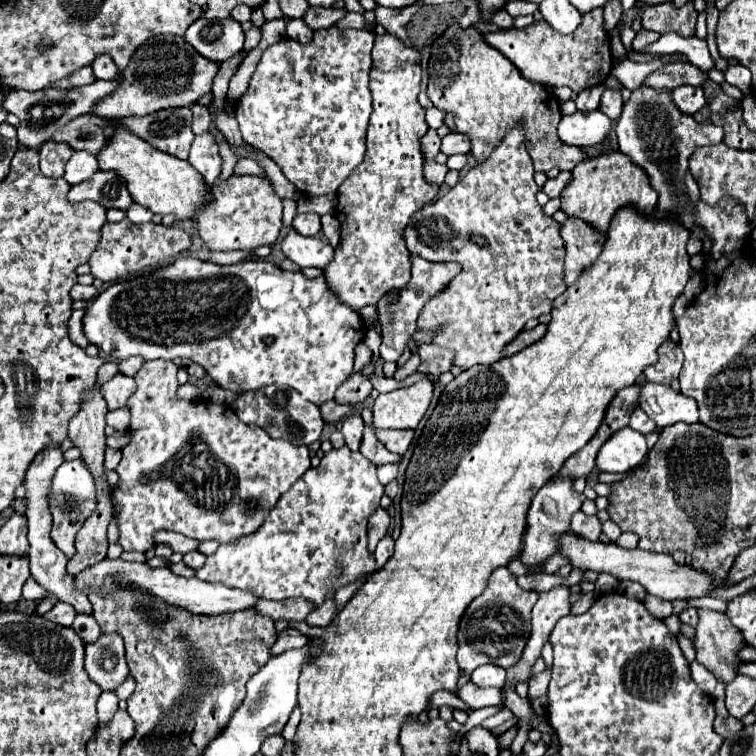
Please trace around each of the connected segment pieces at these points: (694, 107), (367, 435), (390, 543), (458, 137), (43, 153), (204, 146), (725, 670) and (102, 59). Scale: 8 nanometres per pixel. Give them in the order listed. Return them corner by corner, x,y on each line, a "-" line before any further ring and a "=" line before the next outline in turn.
680,86
672,90
672,100
684,114
696,114
706,104
704,92
694,86
=
364,426
364,434
362,434
362,442
360,442
360,452
376,466
382,464
394,464
400,462
398,454
392,454
384,448
384,444
376,438
376,430
372,426
=
384,536
384,538
378,542
378,548
376,548
376,552
374,552
376,570
380,570
380,568
388,562
388,558
392,556
392,552
394,552
394,538
392,538
392,536
=
450,132
448,136
442,138
440,152
446,154
446,156
452,156
452,154
468,154
470,152
470,140
464,134
=
46,142
44,146
40,146
40,170
42,170
42,174
48,178
60,178
64,174
64,166
72,154
74,152
66,144
=
210,132
194,138
188,162
202,174
206,186
214,186
216,184
216,180
220,176
222,158
218,154
218,146
216,146
216,142
214,142
=
708,608
698,610
700,622
696,628
696,660
704,664
712,674
726,684
736,678
740,664
738,650
744,646
744,638
734,630
728,616
=
108,54
96,56
90,66
92,66
94,76
96,76
98,80
112,80
112,78
116,78
116,74
118,74
118,68
116,68
116,64
112,62
112,58
110,58

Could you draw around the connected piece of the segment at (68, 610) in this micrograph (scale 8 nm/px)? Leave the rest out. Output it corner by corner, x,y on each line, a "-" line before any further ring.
58,602
50,612
44,614
44,618
60,626
72,626
74,616
76,616
76,610
72,610
72,606
68,606
66,602

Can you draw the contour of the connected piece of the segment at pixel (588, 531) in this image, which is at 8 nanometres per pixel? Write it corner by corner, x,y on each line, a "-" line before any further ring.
576,512
572,516
572,524
570,524
570,534
574,536
580,536
580,538
588,538
592,542
598,540
602,532
602,524
596,516
588,516
584,512

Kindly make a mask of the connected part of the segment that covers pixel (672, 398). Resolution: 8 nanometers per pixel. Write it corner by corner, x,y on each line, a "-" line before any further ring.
642,382
640,408
656,422
658,428
666,428
676,422
694,424
698,420
696,400
672,390
666,384

